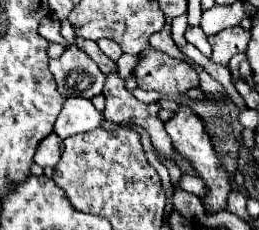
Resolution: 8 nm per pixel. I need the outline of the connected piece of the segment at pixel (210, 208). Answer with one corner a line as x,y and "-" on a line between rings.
180,105
180,109
164,123
164,127
166,127
166,133
170,135
172,145
176,147
176,151
178,151
184,159
190,161
190,165
198,171
198,175
206,181
206,185
208,185
208,189
210,189
210,195
202,199
206,213
216,213
216,211
226,209
226,197
228,197
228,193
232,191
230,179
228,179
228,173
226,173
224,167
222,167
220,159
216,157
216,153
214,153
214,149
212,149
210,137
208,137
206,129
204,129
204,121
200,119
200,115
198,115
194,109
190,109
188,105

